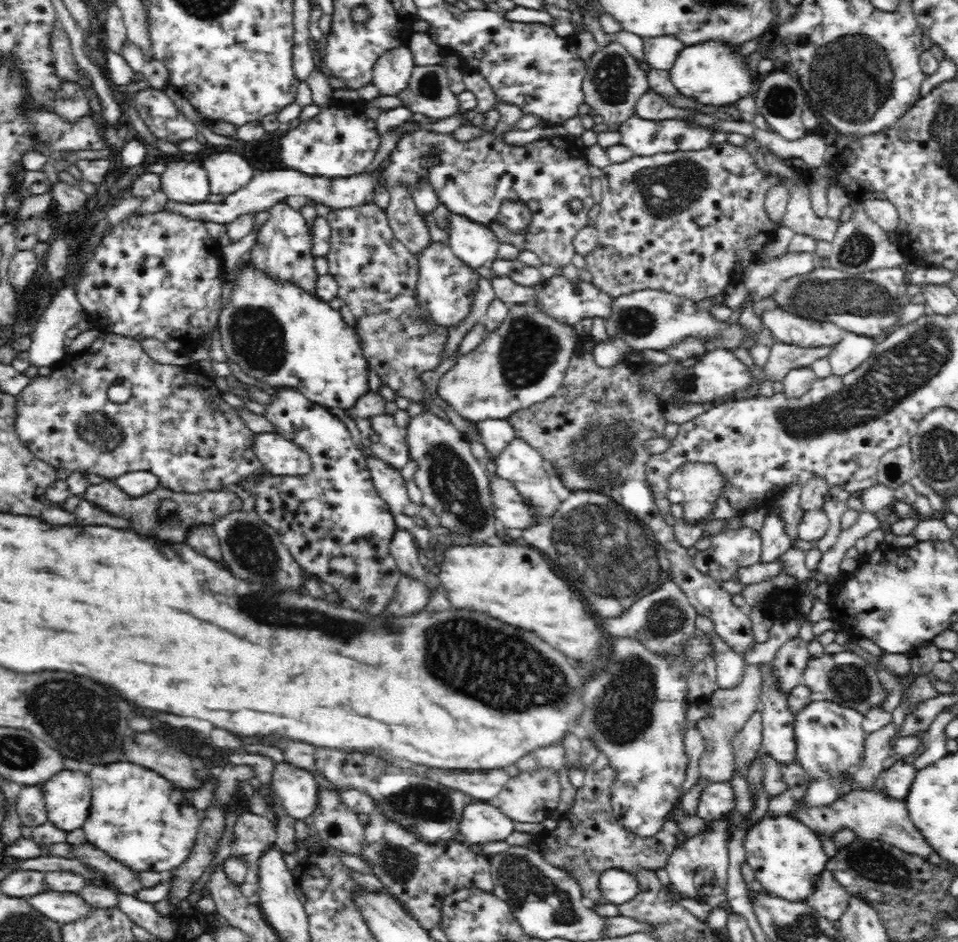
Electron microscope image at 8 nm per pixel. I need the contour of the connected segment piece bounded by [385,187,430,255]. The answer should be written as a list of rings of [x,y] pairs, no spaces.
[[[404,187],[393,188],[389,194],[390,204],[385,212],[390,226],[394,229],[396,238],[416,255],[430,240],[428,226],[418,213],[415,200],[410,193],[406,193]]]

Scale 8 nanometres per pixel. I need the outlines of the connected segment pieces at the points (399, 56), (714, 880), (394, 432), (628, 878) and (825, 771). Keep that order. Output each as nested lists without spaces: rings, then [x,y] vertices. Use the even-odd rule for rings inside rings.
[[[402,45],[398,48],[389,50],[385,53],[374,66],[373,83],[381,90],[381,94],[397,94],[404,90],[416,68],[416,55],[408,45]]]
[[[732,796],[732,808],[726,814],[710,818],[706,828],[700,828],[695,836],[687,837],[677,845],[668,857],[665,869],[674,895],[679,904],[701,924],[707,924],[708,916],[714,910],[724,910],[730,916],[738,916],[728,899],[728,843],[738,824],[737,796]]]
[[[386,412],[370,416],[366,420],[374,431],[370,442],[372,454],[393,468],[402,469],[411,460],[405,444],[405,429],[400,428],[393,416]]]
[[[620,868],[605,870],[600,876],[600,889],[607,903],[625,904],[640,894],[640,882],[634,872]]]
[[[812,701],[796,715],[795,735],[799,763],[809,776],[810,784],[803,799],[814,806],[839,801],[846,793],[846,784],[858,768],[864,766],[866,731],[862,723],[865,715],[854,709],[829,701]]]

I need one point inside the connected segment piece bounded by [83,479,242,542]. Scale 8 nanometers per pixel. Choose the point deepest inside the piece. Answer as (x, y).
(144, 511)

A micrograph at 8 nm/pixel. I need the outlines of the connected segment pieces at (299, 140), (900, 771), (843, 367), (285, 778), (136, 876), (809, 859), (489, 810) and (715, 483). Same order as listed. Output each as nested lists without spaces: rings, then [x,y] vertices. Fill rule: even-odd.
[[[337,106],[322,108],[316,116],[280,133],[282,136],[278,138],[278,160],[282,162],[283,168],[313,177],[332,179],[362,173],[372,164],[380,148],[380,132],[375,120],[362,111],[346,114]]]
[[[897,762],[890,768],[883,768],[885,772],[878,774],[880,778],[874,780],[874,788],[878,788],[880,793],[895,799],[905,799],[910,792],[916,771],[907,762]]]
[[[843,333],[842,339],[833,345],[829,354],[831,372],[840,375],[854,370],[872,354],[874,348],[873,337],[869,335]]]
[[[284,760],[276,765],[271,782],[282,804],[294,818],[303,821],[313,816],[321,788],[312,772]]]
[[[88,844],[74,848],[76,856],[80,858],[80,862],[88,862],[96,869],[103,873],[106,883],[112,883],[116,888],[126,895],[135,895],[142,890],[146,890],[144,883],[142,883],[142,872],[134,870],[130,866],[124,866],[122,862],[108,858],[108,854],[104,854],[102,850],[96,850]]]
[[[766,812],[747,830],[743,840],[747,864],[754,870],[756,881],[774,895],[788,900],[806,899],[813,892],[815,877],[825,868],[826,852],[812,827],[800,822],[792,813],[782,816]]]
[[[478,801],[464,809],[460,832],[465,840],[477,845],[506,841],[514,832],[514,822],[490,803]]]
[[[688,464],[671,478],[668,498],[683,507],[687,518],[696,518],[708,512],[718,494],[720,481],[714,466]]]

